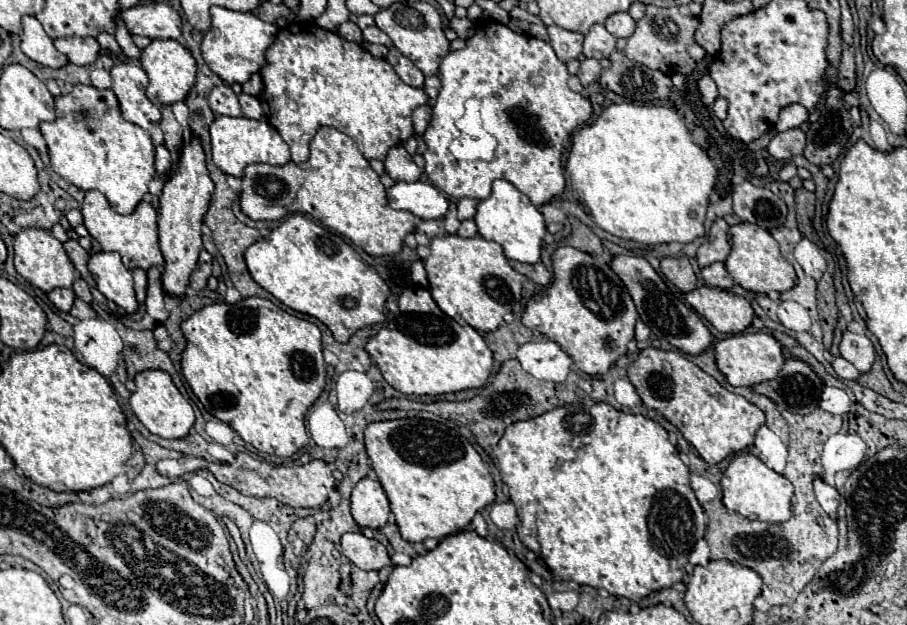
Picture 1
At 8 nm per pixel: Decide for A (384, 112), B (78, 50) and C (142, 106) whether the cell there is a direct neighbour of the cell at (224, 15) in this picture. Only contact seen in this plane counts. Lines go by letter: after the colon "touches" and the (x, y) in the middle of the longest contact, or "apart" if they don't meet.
A: touches (267, 50)
B: apart
C: apart

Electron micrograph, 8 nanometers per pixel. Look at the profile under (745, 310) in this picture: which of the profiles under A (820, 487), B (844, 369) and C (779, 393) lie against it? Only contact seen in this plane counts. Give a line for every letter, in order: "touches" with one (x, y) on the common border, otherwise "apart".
A: apart
B: apart
C: apart

